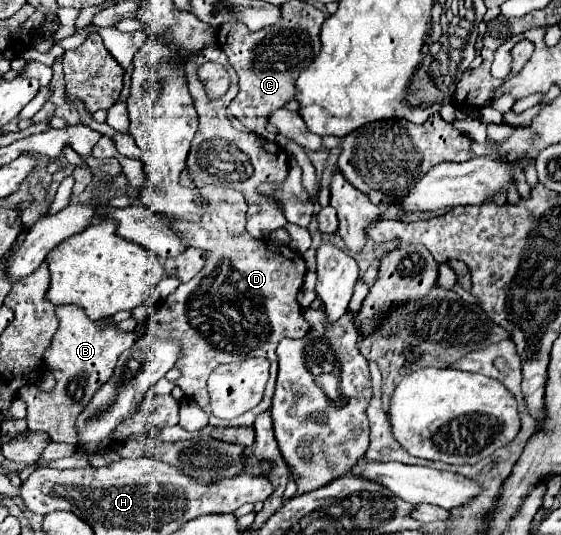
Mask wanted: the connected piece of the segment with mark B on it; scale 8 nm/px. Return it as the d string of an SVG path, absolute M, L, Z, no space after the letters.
M61 305L55 307L57 319L59 319L59 327L45 351L45 365L51 369L51 373L57 379L57 385L51 393L43 393L36 388L36 385L25 386L19 391L19 399L27 403L27 425L33 431L45 431L49 433L51 441L63 441L63 443L75 443L77 445L77 431L75 431L75 417L81 413L81 409L91 401L93 393L97 391L99 385L103 385L109 375L115 369L115 355L121 355L125 349L133 347L135 343L135 333L129 331L121 331L117 325L107 325L107 327L99 327L97 323L91 323L91 319L85 315L85 311L81 311L81 307L73 307L73 305Z

